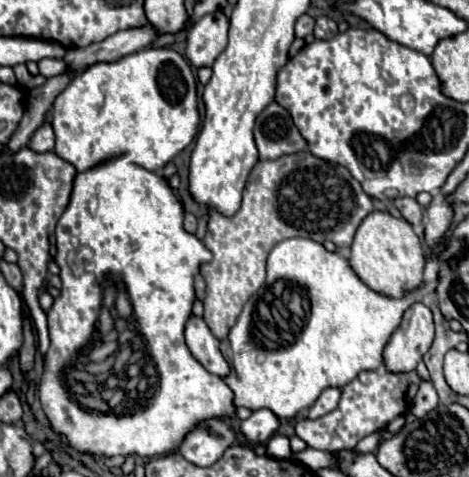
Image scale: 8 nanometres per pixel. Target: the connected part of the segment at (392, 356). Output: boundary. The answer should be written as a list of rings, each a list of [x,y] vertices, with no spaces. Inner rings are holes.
[[[415,303],[411,305],[393,331],[389,343],[383,349],[383,365],[391,373],[415,371],[417,363],[429,351],[433,343],[433,317],[429,307]]]

